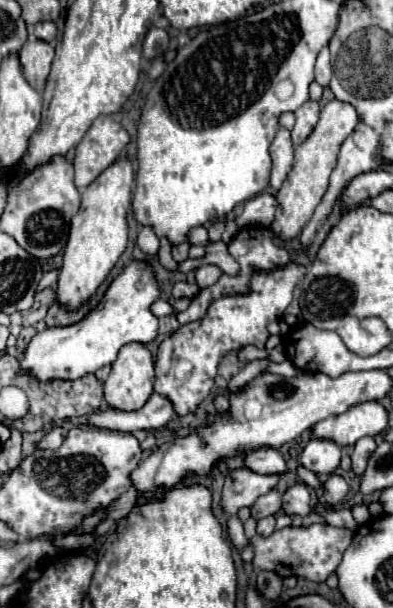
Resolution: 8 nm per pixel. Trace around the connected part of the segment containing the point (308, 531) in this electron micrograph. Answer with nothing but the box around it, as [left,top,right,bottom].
[249,523,353,581]

